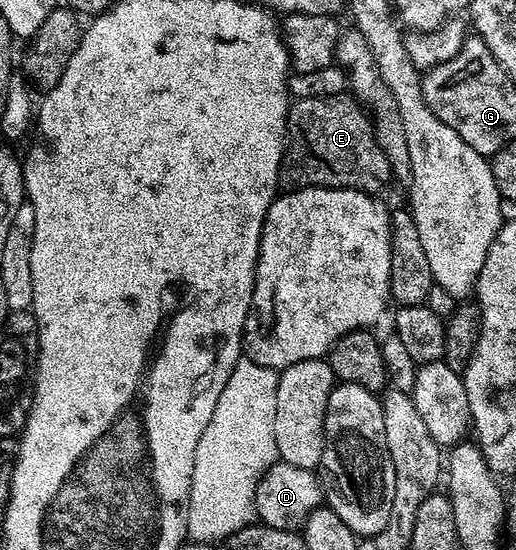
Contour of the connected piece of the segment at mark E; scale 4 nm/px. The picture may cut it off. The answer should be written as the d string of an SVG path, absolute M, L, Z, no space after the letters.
M305 95L300 102L293 104L288 111L288 132L290 152L282 166L282 181L289 190L313 189L356 189L369 195L379 194L379 189L387 187L393 180L392 165L379 146L376 127L369 110L352 95L334 98Z

